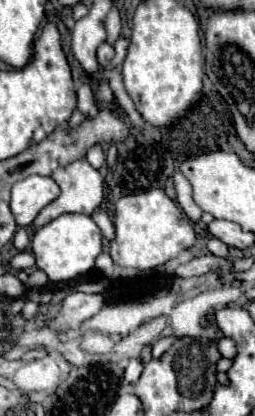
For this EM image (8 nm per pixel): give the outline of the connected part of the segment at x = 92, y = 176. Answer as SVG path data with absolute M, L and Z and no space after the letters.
M85 157L71 161L69 165L57 167L51 173L53 181L59 185L61 193L51 201L33 221L35 227L43 227L63 213L83 213L91 215L103 201L103 177L89 165Z

